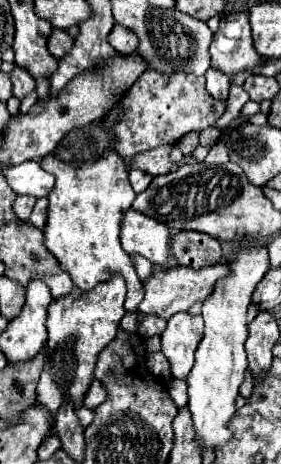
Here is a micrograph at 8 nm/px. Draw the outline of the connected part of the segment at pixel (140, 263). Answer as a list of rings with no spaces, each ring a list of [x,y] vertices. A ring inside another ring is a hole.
[[[139,254],[131,255],[131,260],[141,281],[145,281],[153,273],[153,264]]]

